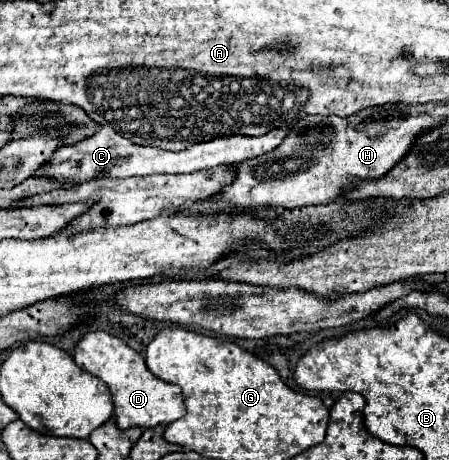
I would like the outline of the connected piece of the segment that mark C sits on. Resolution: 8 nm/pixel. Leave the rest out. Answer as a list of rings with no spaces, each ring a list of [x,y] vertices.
[[[106,126],[106,128],[100,128],[98,134],[74,146],[58,148],[50,160],[38,166],[38,172],[58,182],[70,182],[70,184],[74,182],[84,184],[84,182],[100,180],[100,178],[128,178],[128,176],[148,176],[148,174],[190,174],[196,170],[208,170],[208,168],[222,166],[222,164],[234,164],[234,162],[242,162],[246,158],[254,158],[264,152],[270,152],[274,150],[274,146],[282,142],[282,138],[286,136],[286,130],[288,128],[274,128],[264,136],[242,136],[242,134],[218,136],[208,142],[192,144],[190,148],[182,152],[168,152],[168,150],[154,148],[154,146],[132,144],[130,140],[122,138],[116,130]]]

